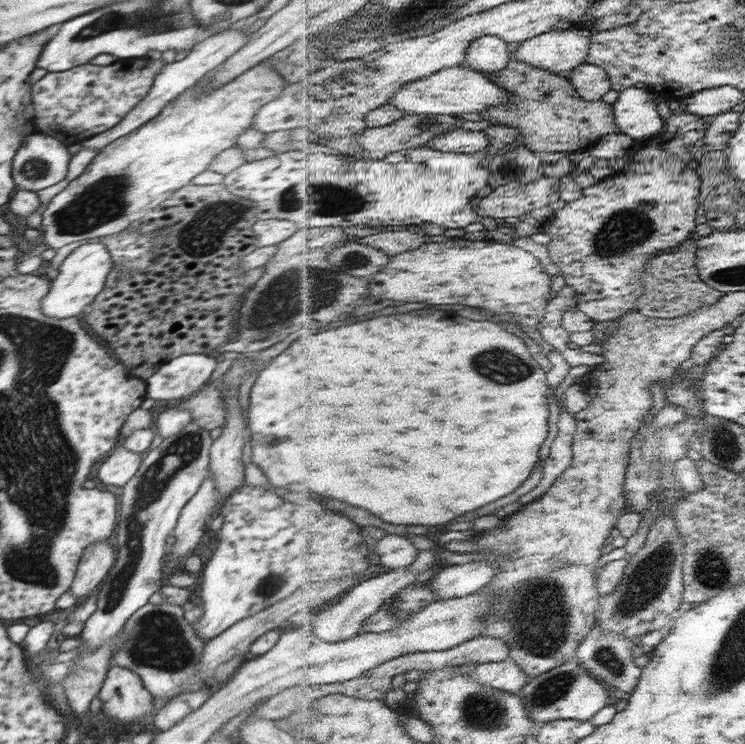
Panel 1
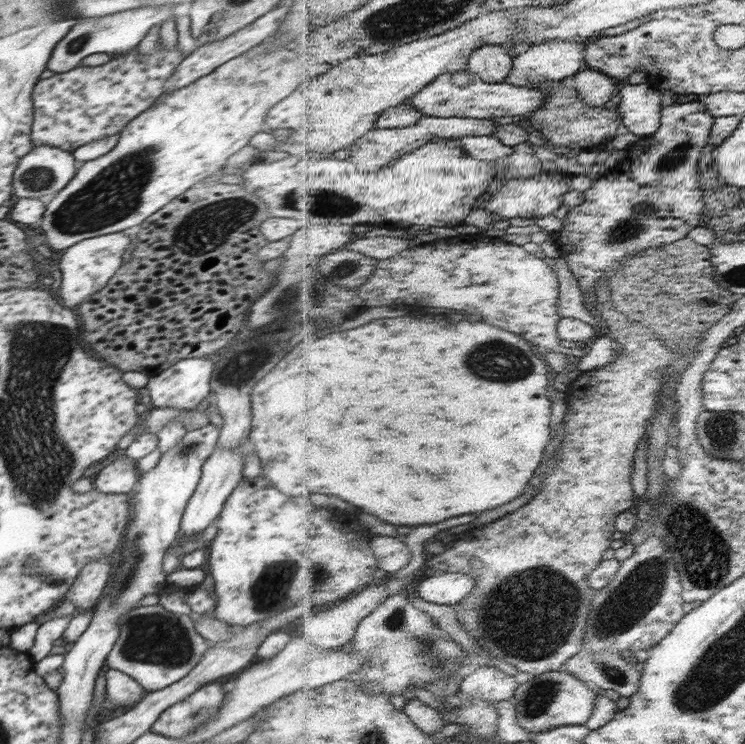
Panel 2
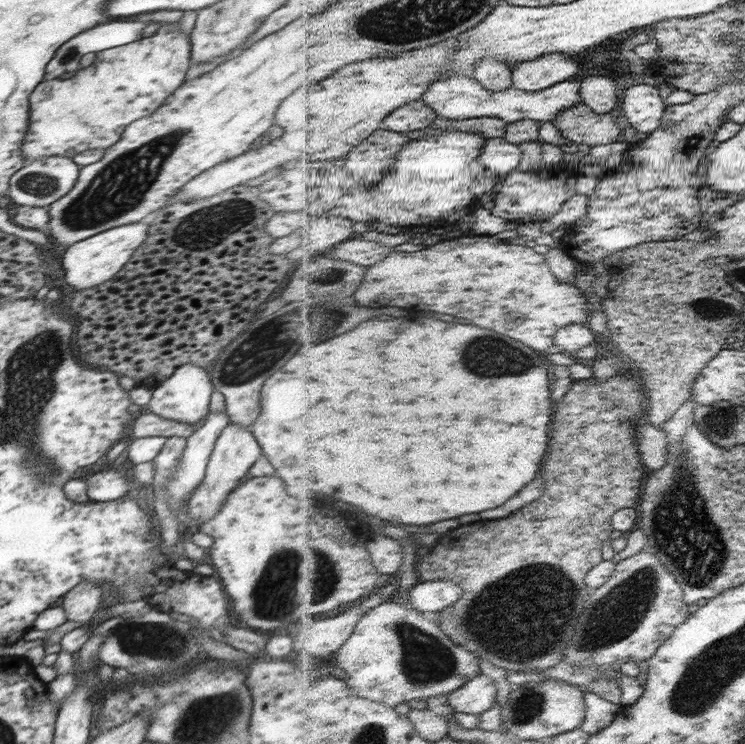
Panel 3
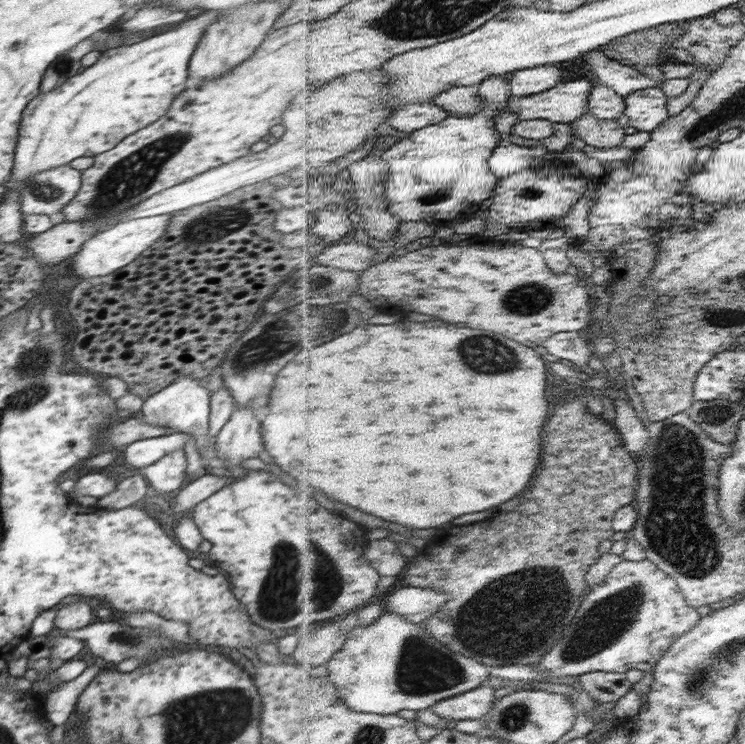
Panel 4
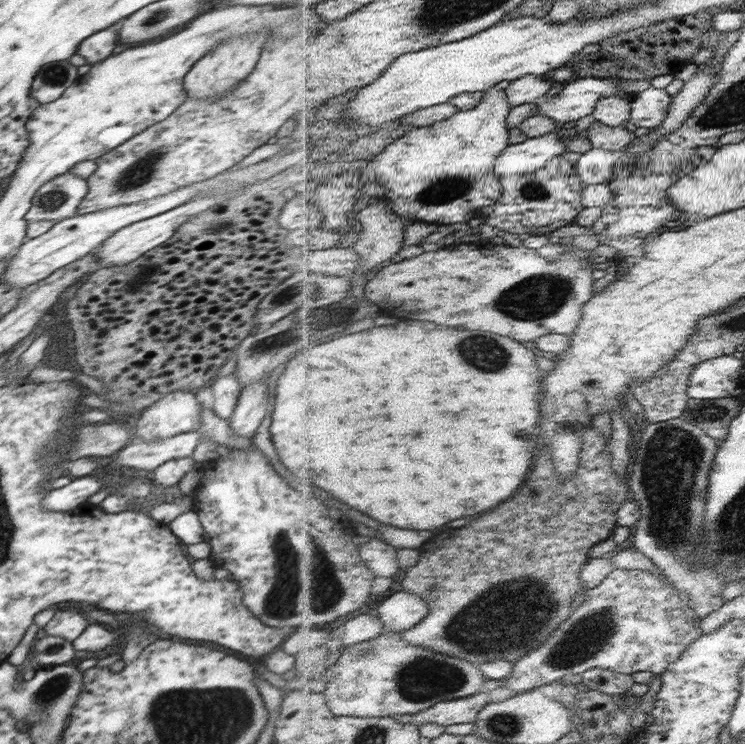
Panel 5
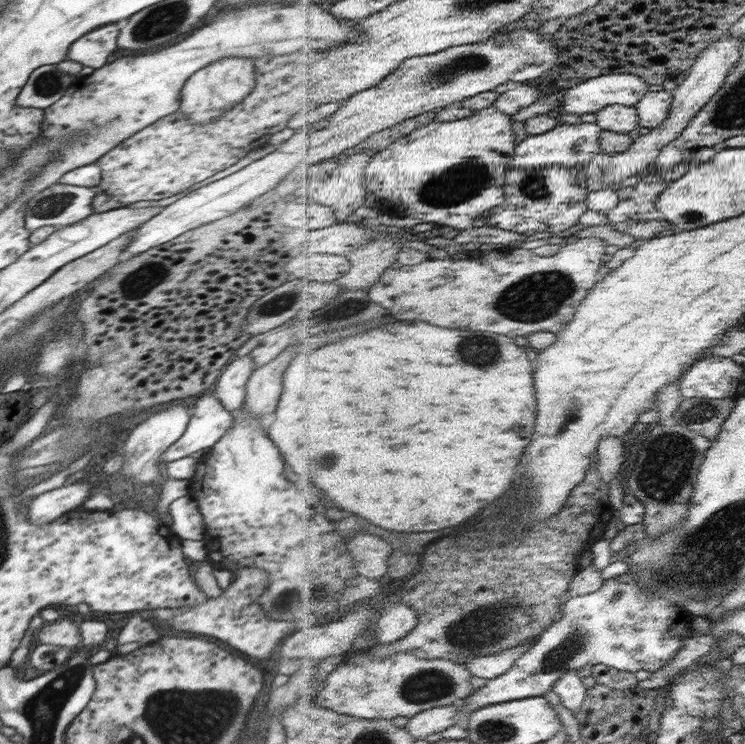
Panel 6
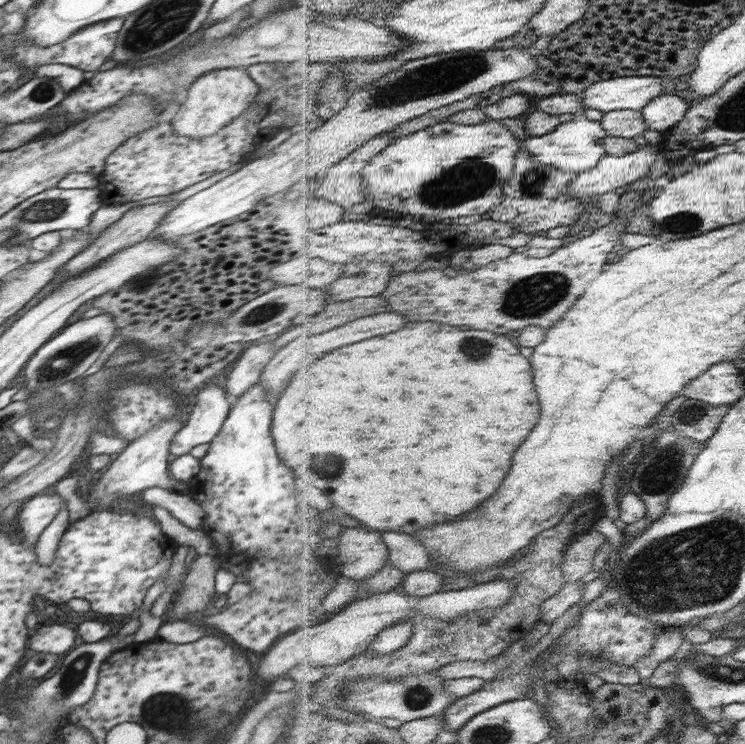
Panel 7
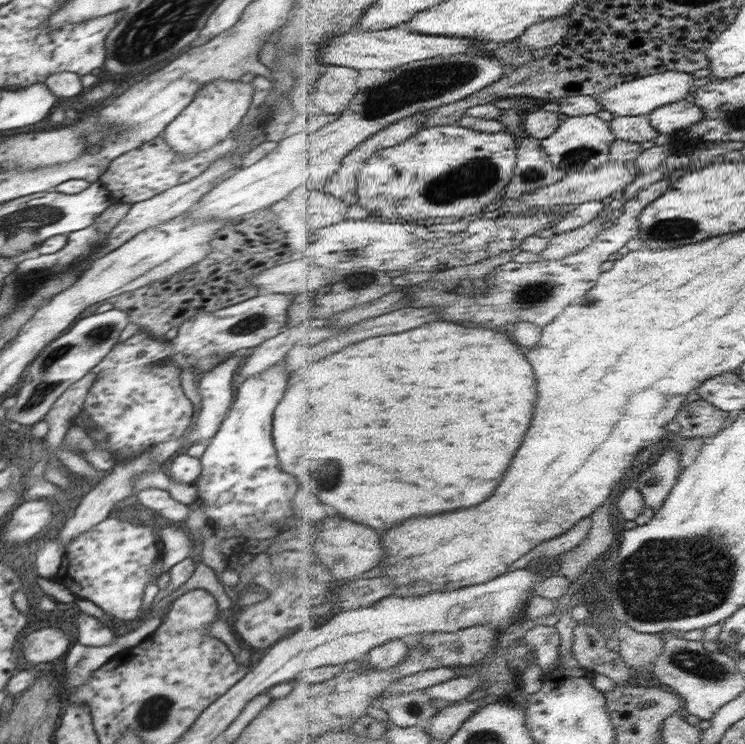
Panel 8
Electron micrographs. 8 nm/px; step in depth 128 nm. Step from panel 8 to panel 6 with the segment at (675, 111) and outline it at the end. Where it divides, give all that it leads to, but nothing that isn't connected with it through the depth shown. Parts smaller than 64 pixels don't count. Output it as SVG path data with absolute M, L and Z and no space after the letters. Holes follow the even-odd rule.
M662 89L662 91L648 91L642 101L636 106L640 114L641 127L655 129L672 115L675 93Z

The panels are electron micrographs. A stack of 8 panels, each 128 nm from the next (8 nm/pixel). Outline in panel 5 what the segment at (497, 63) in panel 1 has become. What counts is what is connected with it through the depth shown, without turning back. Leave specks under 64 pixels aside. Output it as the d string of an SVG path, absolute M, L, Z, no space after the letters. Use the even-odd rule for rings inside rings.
M494 86L485 91L480 106L469 111L460 110L452 118L407 132L372 160L370 164L380 172L380 179L387 188L386 195L394 204L394 211L406 218L408 227L419 222L441 225L469 223L472 218L482 216L484 206L496 206L503 198L505 189L502 177L495 169L500 156L512 145L509 122L512 109L507 89Z

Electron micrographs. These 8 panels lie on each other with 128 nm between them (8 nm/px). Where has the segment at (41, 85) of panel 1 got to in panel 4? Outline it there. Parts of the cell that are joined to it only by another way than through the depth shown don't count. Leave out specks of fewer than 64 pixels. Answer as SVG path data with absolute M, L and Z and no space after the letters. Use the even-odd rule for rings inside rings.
M206 12L192 20L186 20L176 26L176 30L162 32L148 40L106 50L96 64L86 68L82 74L68 78L62 86L52 92L38 94L32 104L24 110L22 126L20 126L18 144L15 150L15 161L12 182L21 182L40 172L70 164L72 160L86 157L96 157L98 154L114 148L124 136L148 126L150 122L164 116L170 102L178 98L190 84L188 75L189 60L196 50L196 45L204 33L204 29L212 20L216 21L218 14Z

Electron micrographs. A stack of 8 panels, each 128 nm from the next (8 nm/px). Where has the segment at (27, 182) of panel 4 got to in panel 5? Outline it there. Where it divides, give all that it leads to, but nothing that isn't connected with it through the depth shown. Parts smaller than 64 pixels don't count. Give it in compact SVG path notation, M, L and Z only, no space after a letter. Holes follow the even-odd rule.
M70 171L56 179L49 180L38 188L31 202L31 207L26 213L25 220L28 223L40 220L68 219L76 215L78 205L82 203L88 193L87 180L79 178ZM50 202L56 202L56 206L48 206Z

